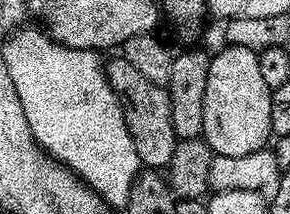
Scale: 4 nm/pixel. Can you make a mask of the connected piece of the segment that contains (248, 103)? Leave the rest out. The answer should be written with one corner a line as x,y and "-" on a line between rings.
229,44
223,48
221,53
211,54
210,76
206,78
206,103
202,107
202,136
217,157
250,155
265,148
272,137
270,99
273,89
266,87
262,74
258,72
260,54

